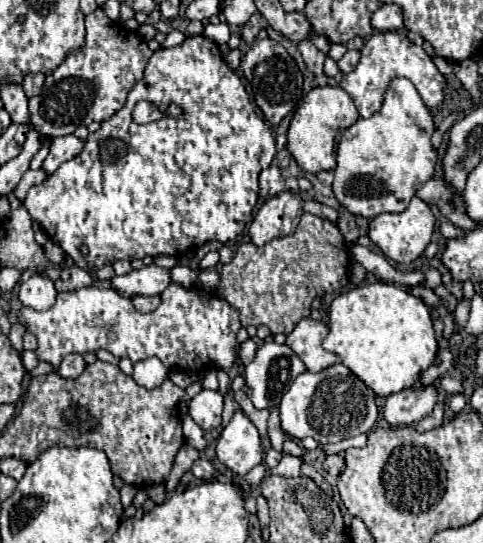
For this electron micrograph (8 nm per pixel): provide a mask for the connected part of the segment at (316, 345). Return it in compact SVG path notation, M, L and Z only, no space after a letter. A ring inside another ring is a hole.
M302 318L288 334L286 344L306 364L308 372L322 372L338 362L338 356L322 348L322 340L328 336L328 326L312 318Z

